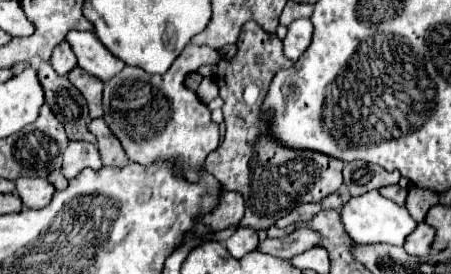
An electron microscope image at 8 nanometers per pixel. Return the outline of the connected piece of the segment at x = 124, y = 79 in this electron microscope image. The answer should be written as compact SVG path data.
M187 45L181 55L175 59L171 69L165 75L151 75L143 71L141 67L125 67L121 73L117 73L109 83L105 83L103 91L103 109L105 109L105 123L115 133L115 137L121 141L129 161L139 165L153 165L157 161L169 161L173 163L173 173L179 175L185 181L199 181L201 169L205 157L219 147L219 127L211 121L209 107L199 101L195 91L189 91L185 87L185 77L193 71L197 71L201 65L213 65L217 63L219 53L211 47L197 47Z

